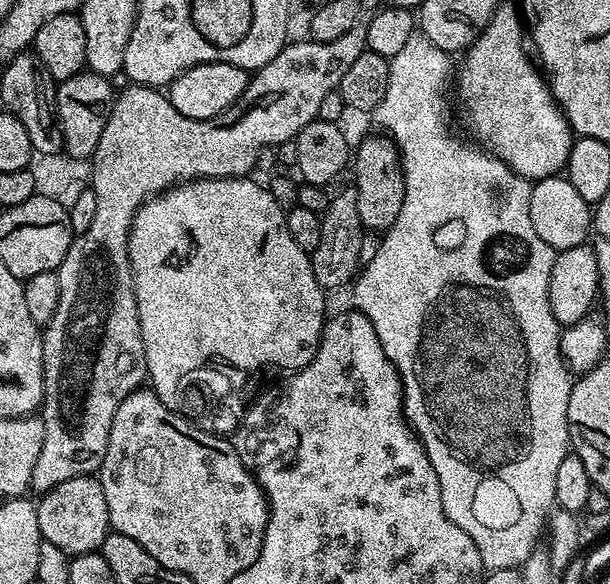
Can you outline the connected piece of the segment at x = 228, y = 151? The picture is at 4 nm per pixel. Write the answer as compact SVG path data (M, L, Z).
M359 20L355 23L355 27L351 27L351 31L347 31L347 35L339 35L339 39L335 39L331 43L304 39L305 41L295 42L296 40L294 40L292 43L286 44L285 48L279 51L279 55L275 55L275 59L271 59L271 63L267 63L263 68L256 70L250 76L249 85L245 88L239 100L227 111L223 111L218 117L212 117L211 119L187 119L187 115L179 115L179 111L175 111L175 107L169 101L168 96L157 87L130 84L128 86L129 89L123 90L122 93L120 90L116 94L113 110L107 119L107 127L103 127L103 135L99 135L99 147L95 147L91 158L91 164L93 164L91 187L95 191L95 219L91 222L91 227L87 227L87 231L74 236L63 263L55 270L59 279L59 307L55 307L55 315L43 329L45 399L39 410L39 416L41 422L45 425L45 434L43 435L43 451L39 451L39 459L35 459L35 471L33 472L33 483L31 486L34 494L46 493L48 489L63 483L67 479L96 474L101 468L101 457L105 454L105 448L111 435L111 419L115 419L115 411L119 411L119 403L123 403L123 399L127 399L129 393L133 393L136 389L140 389L146 384L145 348L143 347L143 335L139 327L133 272L129 266L129 232L131 231L131 223L142 205L149 198L157 196L158 193L163 193L167 189L172 189L178 183L195 181L202 177L244 177L252 174L251 171L256 167L257 160L260 159L261 152L264 149L270 148L269 150L272 150L274 147L284 143L284 141L294 140L297 133L303 131L303 127L307 127L307 123L318 120L319 107L323 107L323 99L327 99L327 95L338 92L343 75L347 75L347 67L351 67L351 63L355 63L355 59L359 59L359 55L366 52L366 39L367 24L364 20Z

